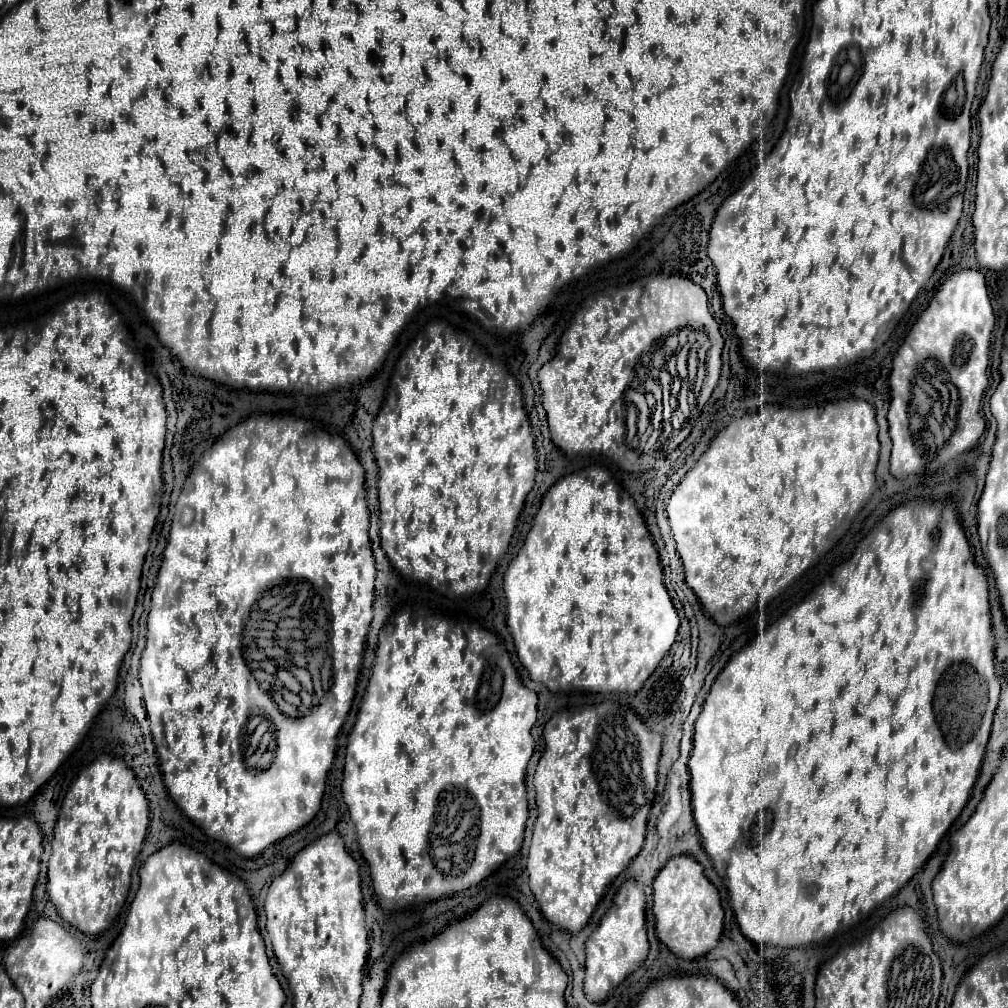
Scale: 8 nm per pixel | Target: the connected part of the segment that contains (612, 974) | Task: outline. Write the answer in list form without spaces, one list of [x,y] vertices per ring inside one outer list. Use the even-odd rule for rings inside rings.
[[[626,879],[620,883],[612,907],[606,911],[594,933],[586,939],[586,979],[584,993],[590,1001],[604,1001],[610,991],[620,985],[632,971],[636,971],[648,955],[646,939],[646,895],[638,881]]]

